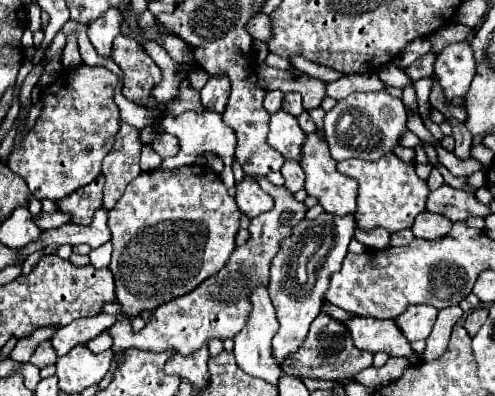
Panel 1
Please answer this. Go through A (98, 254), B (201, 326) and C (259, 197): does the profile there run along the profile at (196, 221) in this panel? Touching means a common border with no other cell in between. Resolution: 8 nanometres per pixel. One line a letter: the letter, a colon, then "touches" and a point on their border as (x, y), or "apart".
A: touches (111, 253)
B: touches (200, 284)
C: touches (237, 207)

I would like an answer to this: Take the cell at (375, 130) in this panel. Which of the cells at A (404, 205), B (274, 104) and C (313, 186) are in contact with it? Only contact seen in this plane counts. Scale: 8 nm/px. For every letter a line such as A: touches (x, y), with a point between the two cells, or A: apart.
A: touches (365, 159)
B: apart
C: touches (329, 150)

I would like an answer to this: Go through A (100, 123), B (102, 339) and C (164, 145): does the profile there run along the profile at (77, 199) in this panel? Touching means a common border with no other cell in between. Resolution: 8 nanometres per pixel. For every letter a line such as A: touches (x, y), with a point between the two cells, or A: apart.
A: touches (77, 189)
B: apart
C: apart

